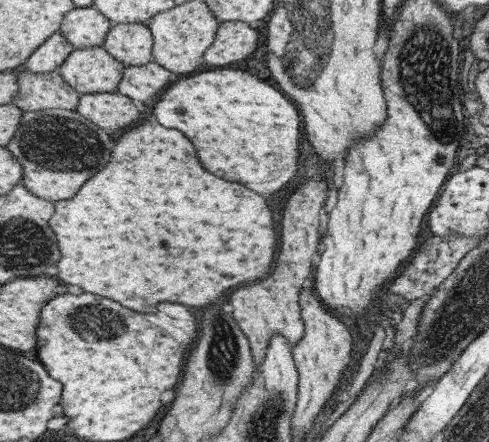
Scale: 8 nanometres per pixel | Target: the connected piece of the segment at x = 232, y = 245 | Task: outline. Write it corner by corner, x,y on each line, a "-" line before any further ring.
152,120
123,130
114,146
112,160
74,198
56,202
54,212
49,225
58,238
62,254
58,278
66,284
80,286
84,292
148,314
156,310
158,302
206,306
216,302
224,290
262,280
272,268
278,246
266,198
242,184
226,182
206,172
196,160
192,142
180,130
164,128

